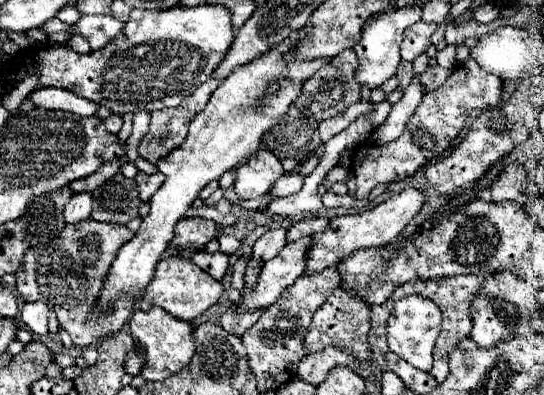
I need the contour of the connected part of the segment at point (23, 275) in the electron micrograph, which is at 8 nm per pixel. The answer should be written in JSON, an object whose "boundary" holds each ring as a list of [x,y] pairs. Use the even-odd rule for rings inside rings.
{"boundary":[[[90,218],[78,224],[68,224],[52,244],[44,248],[28,248],[16,270],[16,290],[24,302],[40,300],[48,304],[48,308],[56,312],[60,326],[70,334],[74,346],[96,344],[98,340],[120,332],[136,306],[136,298],[122,294],[110,308],[110,314],[92,312],[120,246],[132,238],[134,232],[120,224],[96,222]]]}

